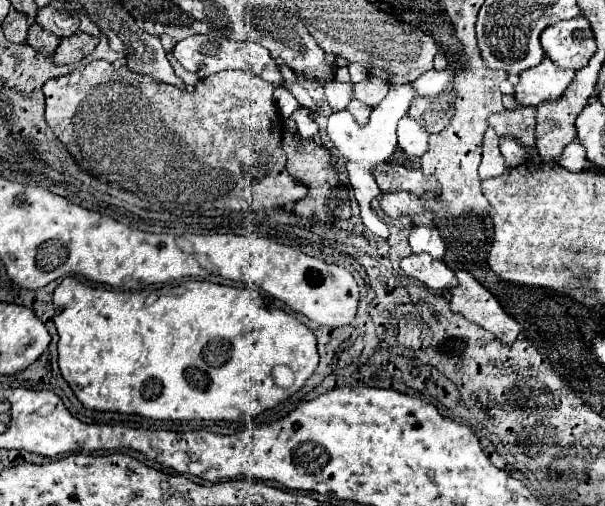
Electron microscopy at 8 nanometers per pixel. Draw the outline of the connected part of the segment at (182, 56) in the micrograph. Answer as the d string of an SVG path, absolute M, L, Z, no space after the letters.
M194 34L194 36L180 40L174 46L174 58L182 64L184 70L194 72L198 78L206 78L206 76L222 72L222 70L252 70L266 82L272 82L274 86L284 84L284 78L274 62L274 58L270 56L270 52L254 42L232 42L226 38L214 38L210 34Z

